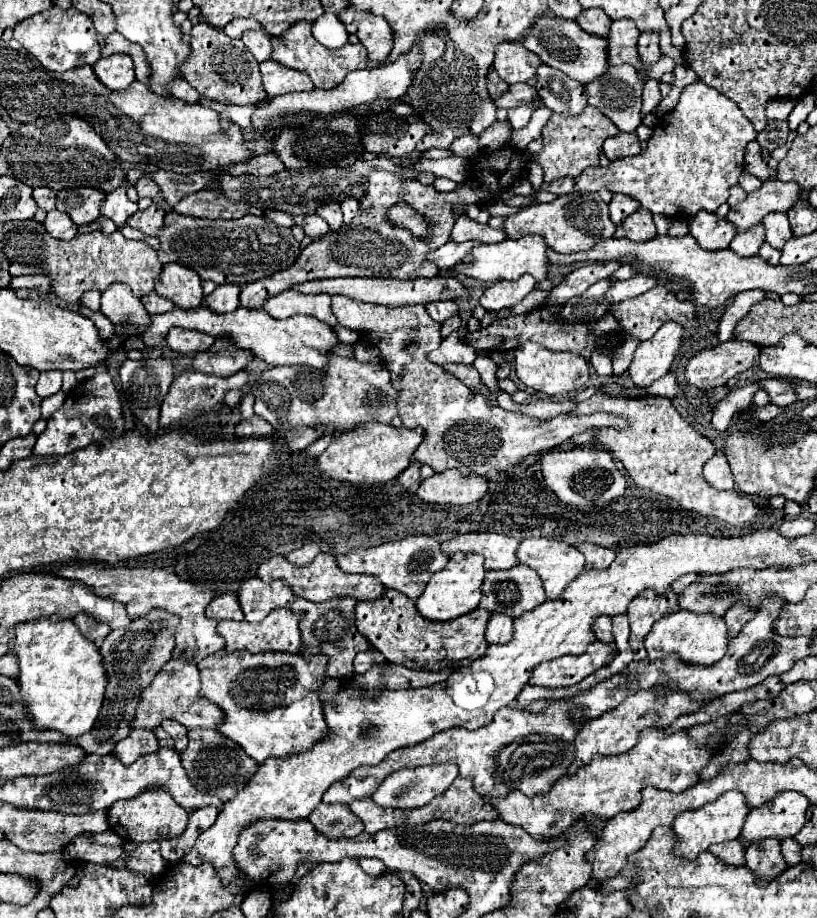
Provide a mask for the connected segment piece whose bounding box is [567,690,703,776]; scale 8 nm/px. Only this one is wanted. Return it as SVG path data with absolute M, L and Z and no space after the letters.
M641 690L639 694L627 696L615 710L611 710L609 714L603 714L595 720L589 720L581 732L575 736L575 760L569 766L567 774L575 774L581 766L585 766L587 762L591 762L593 754L625 754L629 752L637 740L639 734L647 728L651 730L659 730L669 726L679 714L687 714L695 708L703 706L703 702L687 702L687 698L683 698L683 694L667 694L667 698L655 698L655 694L647 694L647 690Z

